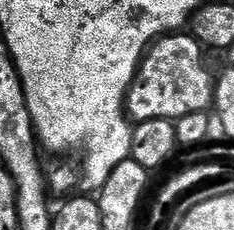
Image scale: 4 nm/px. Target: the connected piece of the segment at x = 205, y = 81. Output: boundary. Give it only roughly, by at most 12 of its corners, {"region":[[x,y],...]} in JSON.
{"region":[[185,31],[154,41],[125,97],[134,122],[206,112],[215,77]]}

